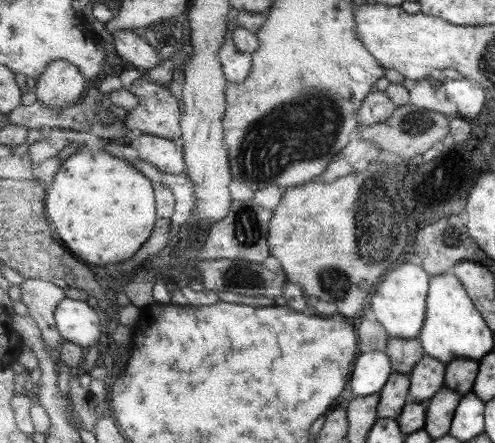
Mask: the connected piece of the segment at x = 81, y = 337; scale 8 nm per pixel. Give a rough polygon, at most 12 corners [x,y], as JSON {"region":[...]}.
{"region":[[63,299],[55,318],[63,338],[89,349],[104,318],[84,300]]}

